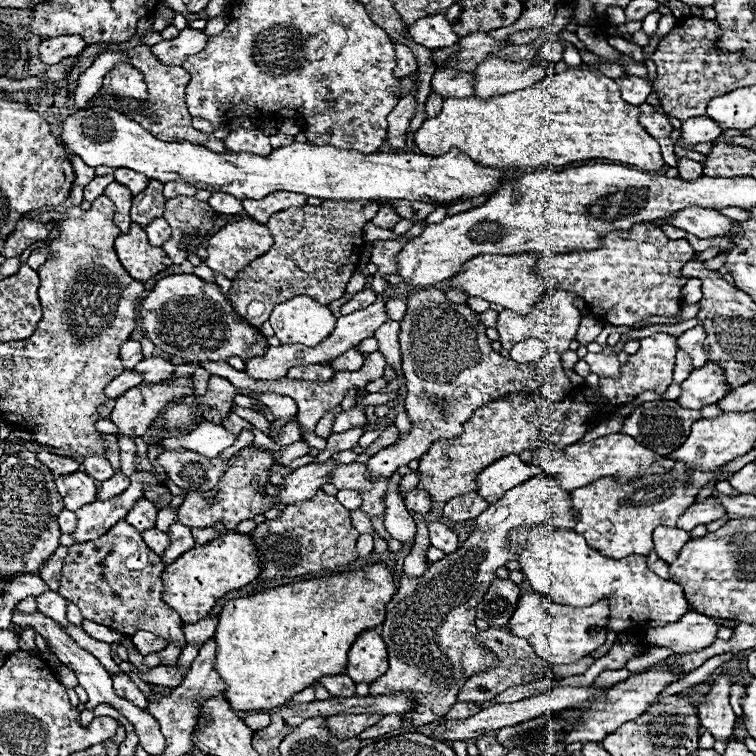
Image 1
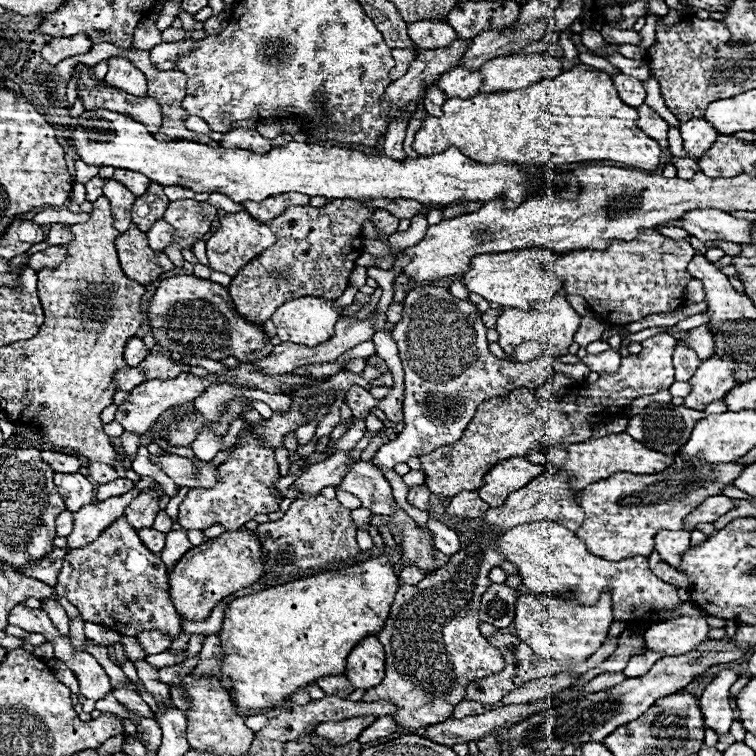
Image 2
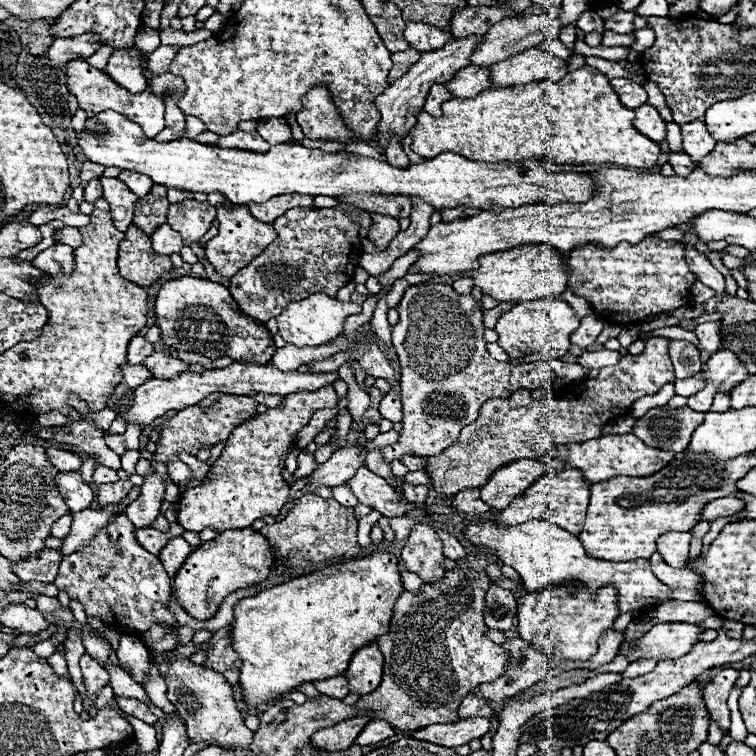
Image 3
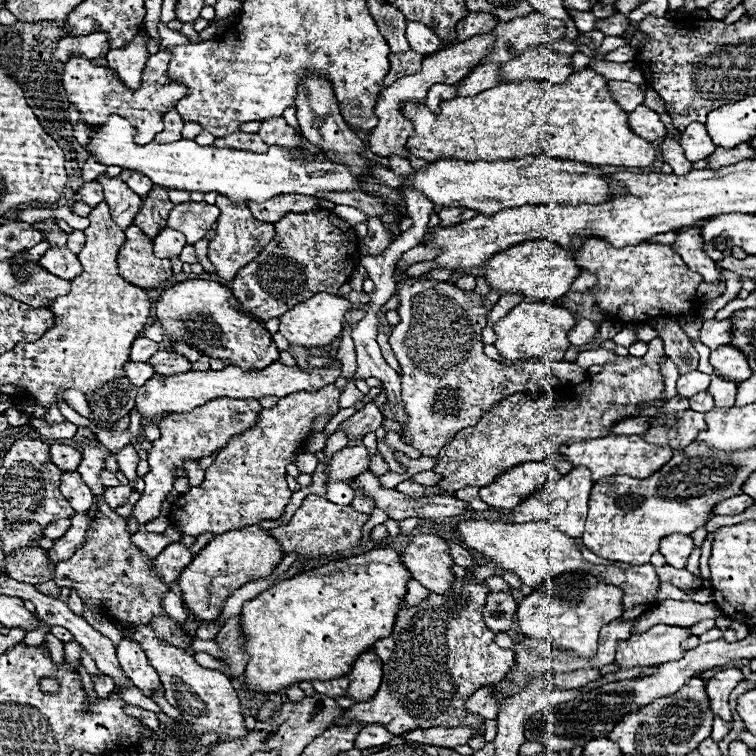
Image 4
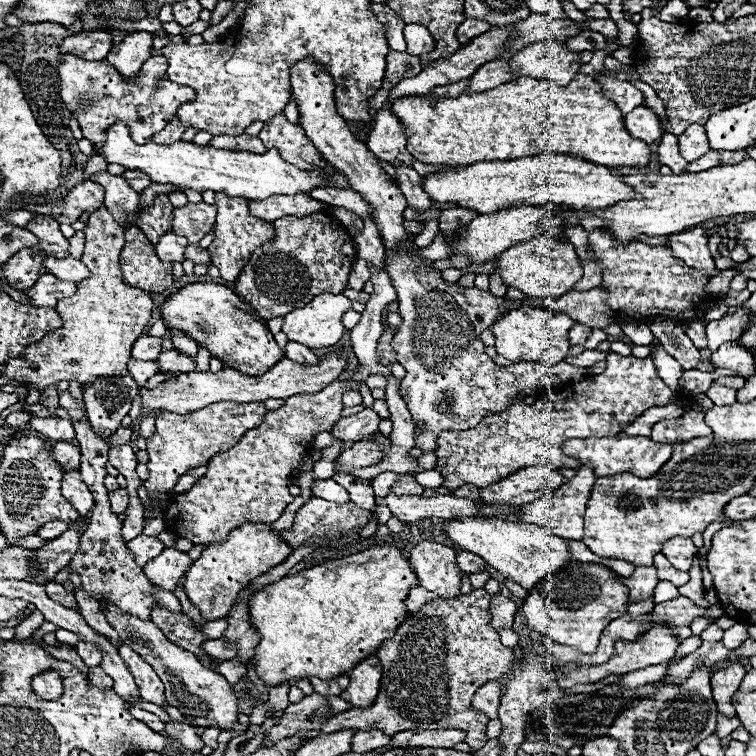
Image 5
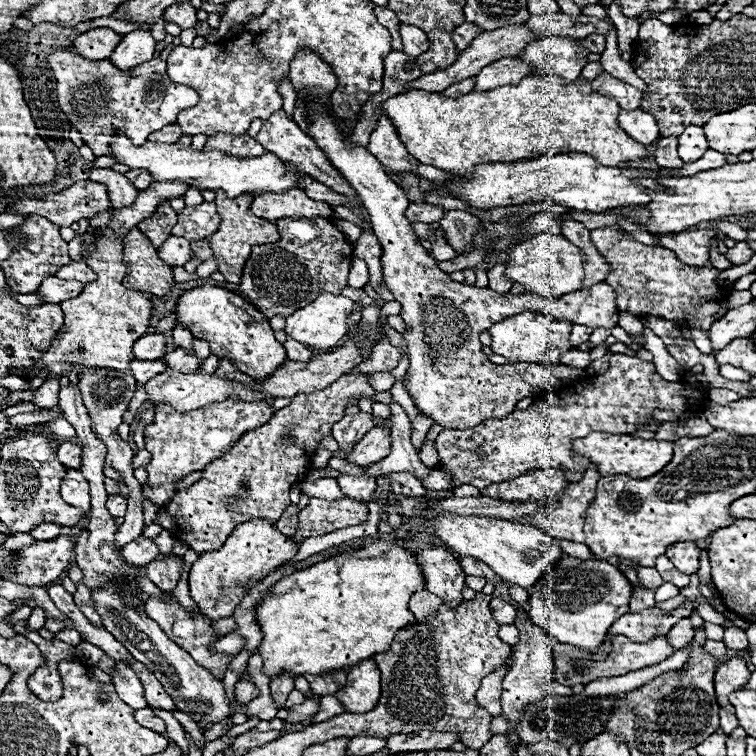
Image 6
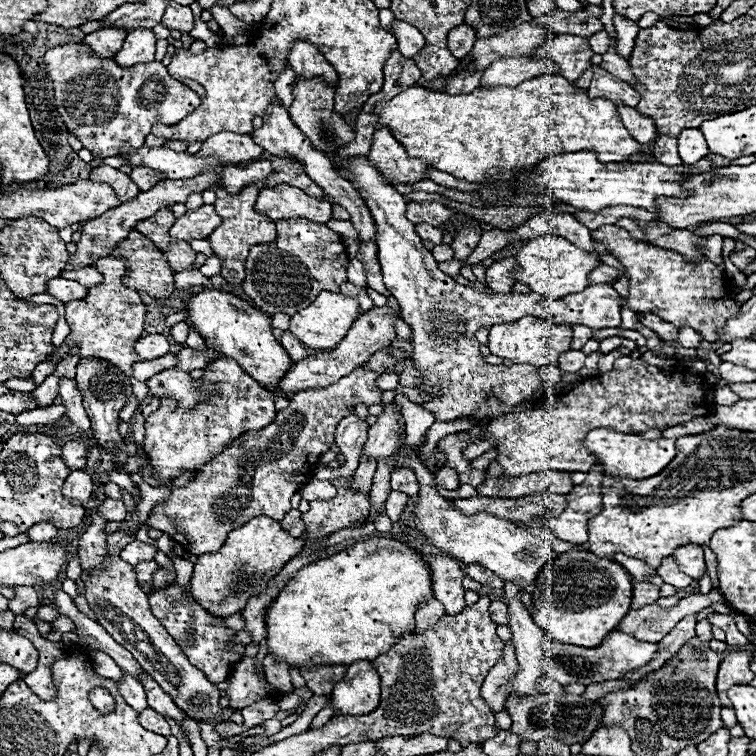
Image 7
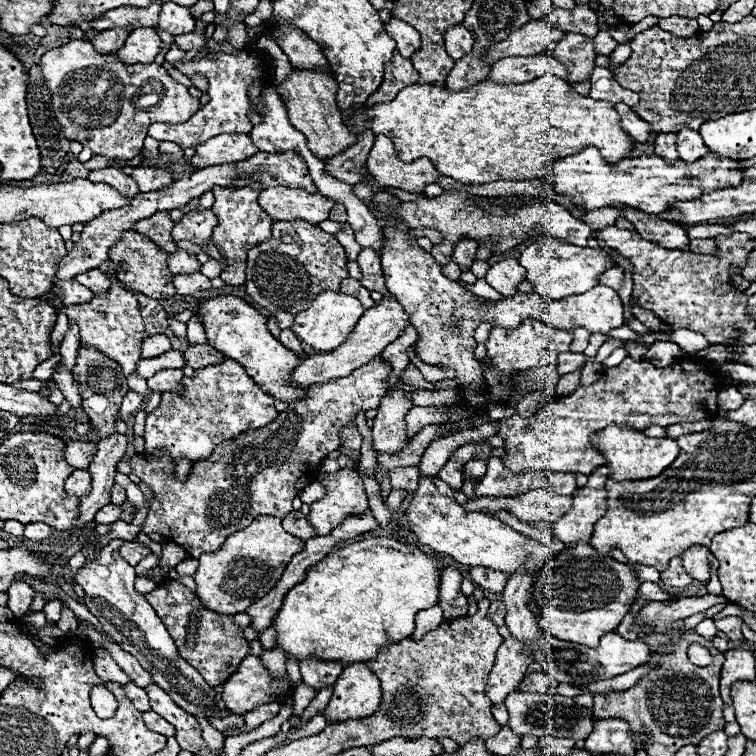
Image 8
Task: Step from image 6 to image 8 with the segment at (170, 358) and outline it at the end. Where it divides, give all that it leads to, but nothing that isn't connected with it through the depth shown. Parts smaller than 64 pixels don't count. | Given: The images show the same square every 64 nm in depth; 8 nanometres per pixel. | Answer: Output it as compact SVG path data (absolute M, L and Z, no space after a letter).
M196 344L196 346L186 348L184 358L186 358L186 366L190 366L194 370L200 370L200 368L206 368L206 366L214 366L214 364L220 364L220 362L226 360L224 354L220 354L218 350L214 350L208 344Z

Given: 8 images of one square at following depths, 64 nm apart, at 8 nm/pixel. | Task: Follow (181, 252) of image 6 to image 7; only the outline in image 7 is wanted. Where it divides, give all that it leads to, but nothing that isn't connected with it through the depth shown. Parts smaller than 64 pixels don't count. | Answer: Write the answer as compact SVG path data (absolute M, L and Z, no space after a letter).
M174 240L170 244L170 250L164 252L168 258L168 264L174 272L182 272L182 270L192 270L192 264L196 260L196 252L184 242L184 240Z

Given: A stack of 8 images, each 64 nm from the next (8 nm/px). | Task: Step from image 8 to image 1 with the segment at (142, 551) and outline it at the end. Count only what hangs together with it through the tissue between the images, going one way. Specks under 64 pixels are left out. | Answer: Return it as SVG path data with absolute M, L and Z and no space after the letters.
M144 530L142 532L142 538L144 538L144 542L146 542L146 546L150 548L150 550L154 550L156 554L164 554L164 550L166 550L166 546L168 546L168 534L166 532L160 532L160 530Z

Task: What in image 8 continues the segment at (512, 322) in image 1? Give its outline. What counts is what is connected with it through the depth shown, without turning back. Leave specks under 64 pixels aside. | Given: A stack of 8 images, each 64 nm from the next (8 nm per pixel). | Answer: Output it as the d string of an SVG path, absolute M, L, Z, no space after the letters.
M536 320L522 322L514 330L494 326L490 330L488 340L484 342L484 346L488 350L488 358L492 360L492 366L502 372L516 372L516 370L528 370L528 368L552 364L552 362L556 362L556 356L560 352L570 350L570 344L572 344L572 332L556 330L556 328L546 326L544 322L536 322Z

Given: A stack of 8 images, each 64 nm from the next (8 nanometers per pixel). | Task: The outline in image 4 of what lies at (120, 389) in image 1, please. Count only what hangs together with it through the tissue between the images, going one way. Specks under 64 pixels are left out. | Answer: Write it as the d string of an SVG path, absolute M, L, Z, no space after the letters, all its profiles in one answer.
M128 362L124 370L134 386L144 386L154 376L154 368L148 362Z

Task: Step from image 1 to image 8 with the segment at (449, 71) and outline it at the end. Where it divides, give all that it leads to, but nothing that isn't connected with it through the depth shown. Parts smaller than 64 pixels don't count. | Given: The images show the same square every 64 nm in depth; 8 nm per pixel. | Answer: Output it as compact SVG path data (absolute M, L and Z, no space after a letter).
M540 54L536 58L502 58L492 64L492 72L488 78L502 84L514 84L530 82L544 74L554 74L562 80L568 80L566 66L552 54Z

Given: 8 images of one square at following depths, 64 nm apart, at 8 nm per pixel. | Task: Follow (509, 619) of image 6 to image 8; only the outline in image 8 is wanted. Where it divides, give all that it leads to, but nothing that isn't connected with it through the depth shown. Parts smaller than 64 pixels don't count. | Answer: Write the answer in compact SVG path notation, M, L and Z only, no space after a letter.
M492 602L490 604L490 608L488 608L488 618L496 624L496 626L504 626L504 612L506 612L506 608L502 606L502 602Z

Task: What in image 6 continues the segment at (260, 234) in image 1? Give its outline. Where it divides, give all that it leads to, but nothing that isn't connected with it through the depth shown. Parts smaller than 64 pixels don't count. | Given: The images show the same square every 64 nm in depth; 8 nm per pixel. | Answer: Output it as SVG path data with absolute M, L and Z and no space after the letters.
M224 190L216 192L216 210L222 216L222 224L220 228L210 236L210 248L214 250L214 258L218 260L218 272L222 272L226 276L226 282L230 284L240 284L242 278L242 268L246 258L250 256L250 248L254 244L268 244L268 242L276 242L278 236L278 228L274 222L268 222L264 218L258 218L250 212L250 204L252 204L254 196L252 194L242 194L238 198L228 198Z

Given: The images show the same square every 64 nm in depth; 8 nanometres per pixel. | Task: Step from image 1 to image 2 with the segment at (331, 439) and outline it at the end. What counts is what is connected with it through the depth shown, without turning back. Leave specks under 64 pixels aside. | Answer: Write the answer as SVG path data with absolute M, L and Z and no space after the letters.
M355 420L348 430L338 439L338 442L329 448L330 452L354 449L359 440L364 437L365 429L365 420Z

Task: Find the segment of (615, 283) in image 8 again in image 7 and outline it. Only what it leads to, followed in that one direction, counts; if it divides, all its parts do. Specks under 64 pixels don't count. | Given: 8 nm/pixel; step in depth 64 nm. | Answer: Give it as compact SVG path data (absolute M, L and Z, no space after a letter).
M600 264L600 268L596 268L592 274L590 274L590 282L602 282L602 284L614 284L618 280L620 272L612 266L606 266L606 264Z

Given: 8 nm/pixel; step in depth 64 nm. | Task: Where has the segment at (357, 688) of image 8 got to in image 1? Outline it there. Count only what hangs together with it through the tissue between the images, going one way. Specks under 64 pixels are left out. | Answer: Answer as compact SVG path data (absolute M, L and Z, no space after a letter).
M366 630L358 636L348 652L346 674L356 684L372 684L388 670L386 646L378 630Z

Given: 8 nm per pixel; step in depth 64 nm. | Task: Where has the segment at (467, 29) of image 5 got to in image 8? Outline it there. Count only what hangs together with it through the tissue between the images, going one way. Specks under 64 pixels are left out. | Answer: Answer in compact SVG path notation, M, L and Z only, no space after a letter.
M450 26L444 34L444 46L446 46L446 52L450 58L458 60L462 58L462 54L468 54L472 50L472 44L474 44L474 38L472 34L462 26Z

